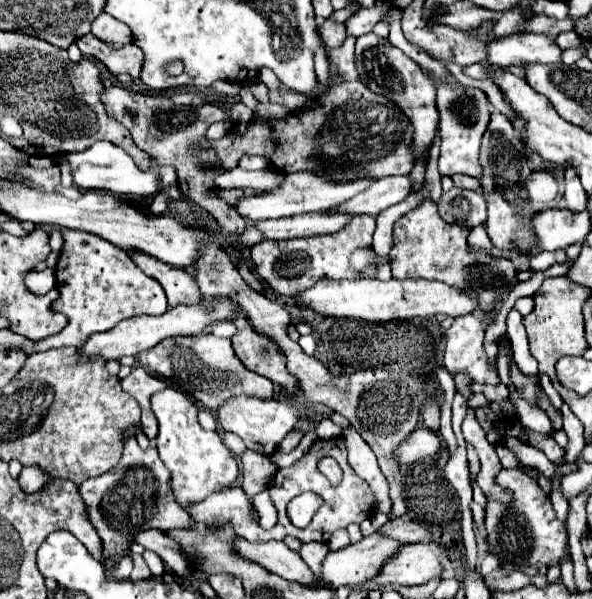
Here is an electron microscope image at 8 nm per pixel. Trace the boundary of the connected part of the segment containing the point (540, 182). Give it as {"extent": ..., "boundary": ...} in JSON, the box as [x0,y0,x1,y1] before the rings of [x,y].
{"extent":[525,172,557,204],"boundary":[[[531,172],[531,176],[525,180],[529,200],[535,204],[547,204],[557,196],[557,182],[549,172]]]}

